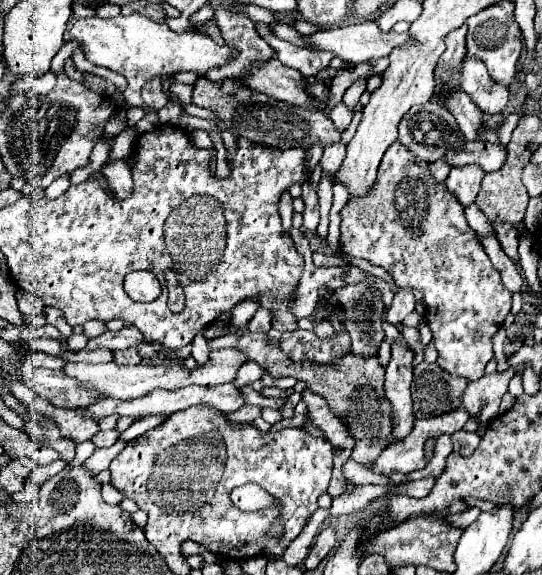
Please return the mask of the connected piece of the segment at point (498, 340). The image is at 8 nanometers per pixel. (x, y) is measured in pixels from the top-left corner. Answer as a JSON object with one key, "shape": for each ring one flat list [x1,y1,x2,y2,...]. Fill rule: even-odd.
{"shape":[[501,326,496,335,492,337,493,352,495,358,497,358,497,366,499,366,499,372,501,372,503,368,507,368,507,362,505,362,505,354,503,352,505,340,506,330,504,326]]}

